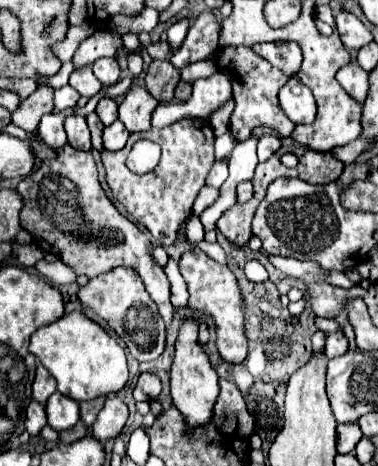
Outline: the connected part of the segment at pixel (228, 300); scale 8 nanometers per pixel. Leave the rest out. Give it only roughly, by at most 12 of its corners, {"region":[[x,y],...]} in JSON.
{"region":[[181,256],[189,306],[217,326],[223,360],[243,362],[243,298],[227,265]]}

